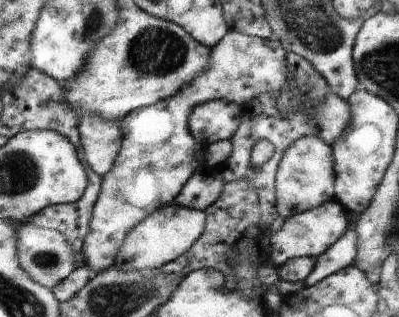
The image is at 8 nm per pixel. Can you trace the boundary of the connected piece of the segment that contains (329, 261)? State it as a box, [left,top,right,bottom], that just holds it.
[307,229,357,285]

